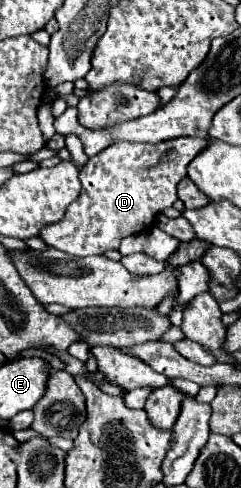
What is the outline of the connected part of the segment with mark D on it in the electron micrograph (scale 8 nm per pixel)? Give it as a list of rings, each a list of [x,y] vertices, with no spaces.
[[[178,137],[172,141],[160,141],[160,143],[116,143],[100,151],[96,157],[90,157],[86,163],[86,169],[80,171],[82,191],[78,199],[66,209],[60,223],[46,225],[38,237],[44,239],[48,247],[60,249],[64,253],[86,257],[86,255],[104,255],[106,251],[118,249],[120,241],[132,233],[140,233],[154,225],[154,217],[162,213],[164,209],[172,207],[178,199],[176,185],[180,179],[186,177],[188,163],[208,145],[208,139],[198,137]]]

